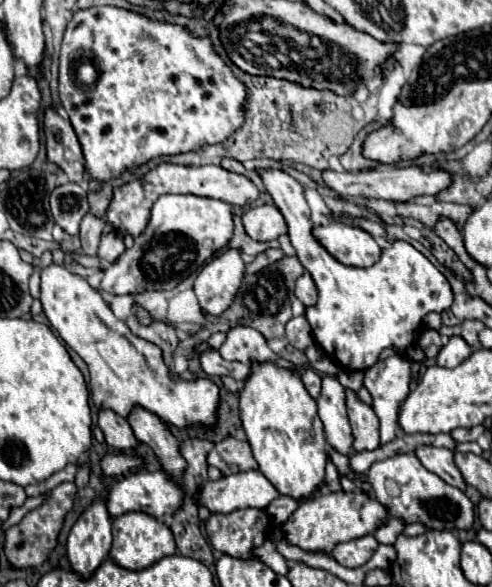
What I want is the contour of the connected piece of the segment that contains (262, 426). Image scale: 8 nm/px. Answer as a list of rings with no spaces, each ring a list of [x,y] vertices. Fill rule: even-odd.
[[[252,361],[246,383],[240,389],[240,419],[262,475],[280,495],[294,499],[314,495],[324,481],[328,453],[316,401],[302,385],[300,375],[276,363]]]

